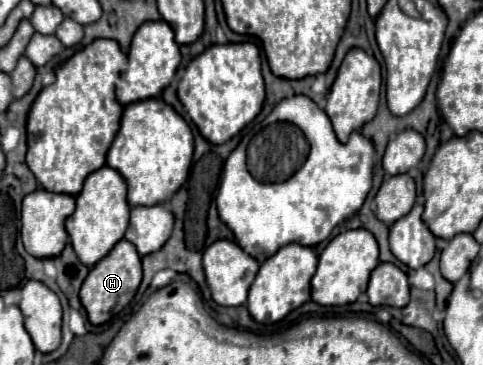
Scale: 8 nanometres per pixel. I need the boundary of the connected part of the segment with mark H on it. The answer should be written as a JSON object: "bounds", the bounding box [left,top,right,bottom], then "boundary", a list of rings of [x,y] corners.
{"bounds":[80,239,142,325],"boundary":[[[122,239],[114,245],[114,249],[100,259],[88,273],[82,289],[80,289],[80,301],[88,313],[90,323],[100,325],[110,321],[116,313],[120,313],[136,295],[136,289],[142,281],[142,265],[140,265],[140,255],[136,253],[136,247]]]}

